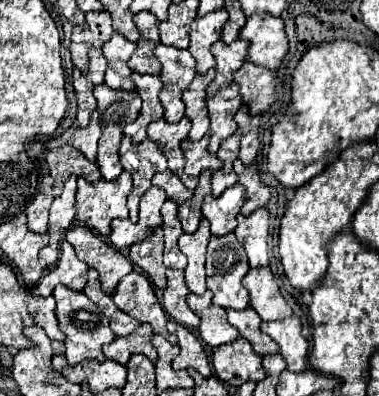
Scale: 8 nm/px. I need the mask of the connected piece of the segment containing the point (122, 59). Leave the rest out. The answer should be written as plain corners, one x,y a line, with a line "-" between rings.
117,32
103,44
103,54
107,58
107,72
105,72
105,84
113,90
135,90
135,84
131,80
131,70
127,66
131,54
135,50
135,44
129,40
123,40

